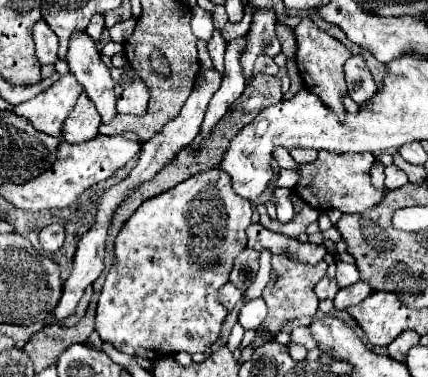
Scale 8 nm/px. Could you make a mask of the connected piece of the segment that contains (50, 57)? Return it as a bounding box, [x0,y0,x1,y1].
[34,19,58,65]

